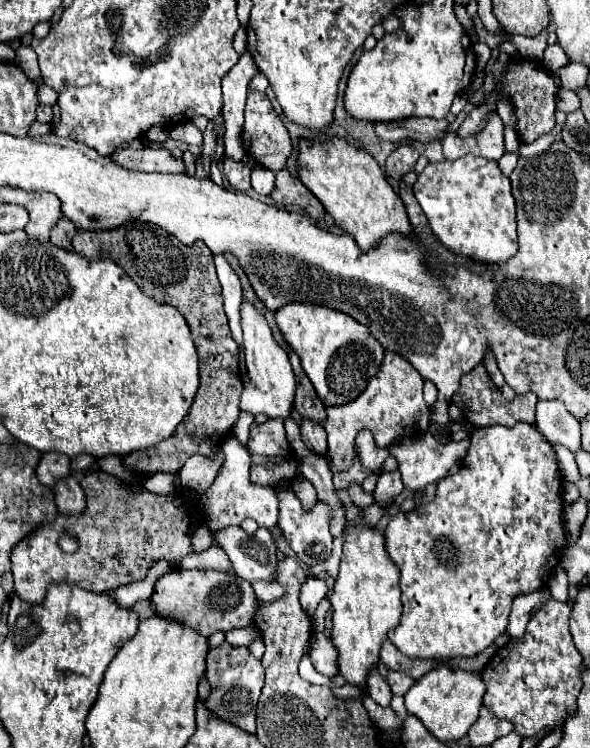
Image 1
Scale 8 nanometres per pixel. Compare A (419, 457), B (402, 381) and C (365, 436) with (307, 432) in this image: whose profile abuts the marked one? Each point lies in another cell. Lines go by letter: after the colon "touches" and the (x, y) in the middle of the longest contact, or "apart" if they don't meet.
A: apart
B: touches (326, 440)
C: apart

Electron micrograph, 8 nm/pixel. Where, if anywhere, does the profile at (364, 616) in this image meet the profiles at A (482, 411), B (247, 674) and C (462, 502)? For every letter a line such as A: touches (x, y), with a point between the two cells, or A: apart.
A: apart
B: apart
C: touches (399, 584)

